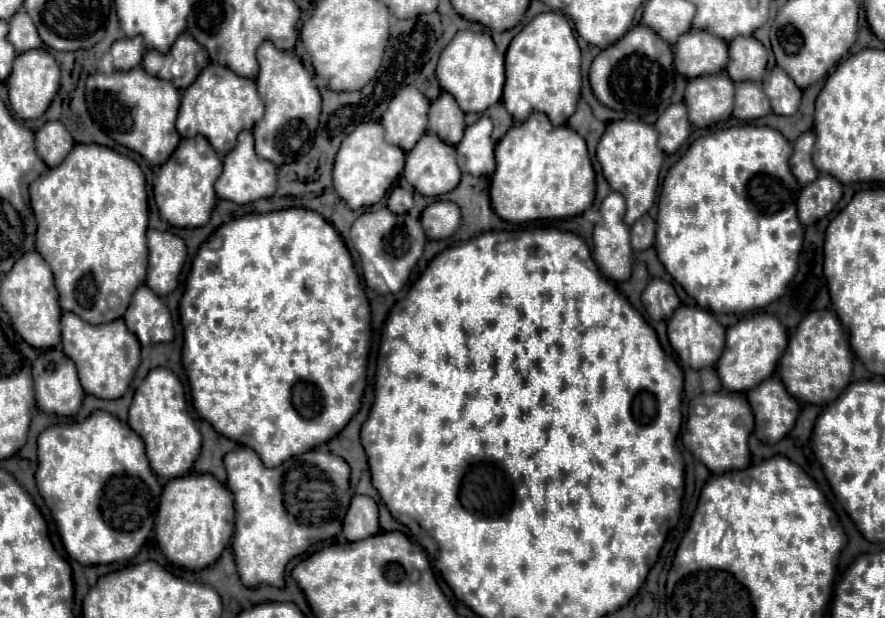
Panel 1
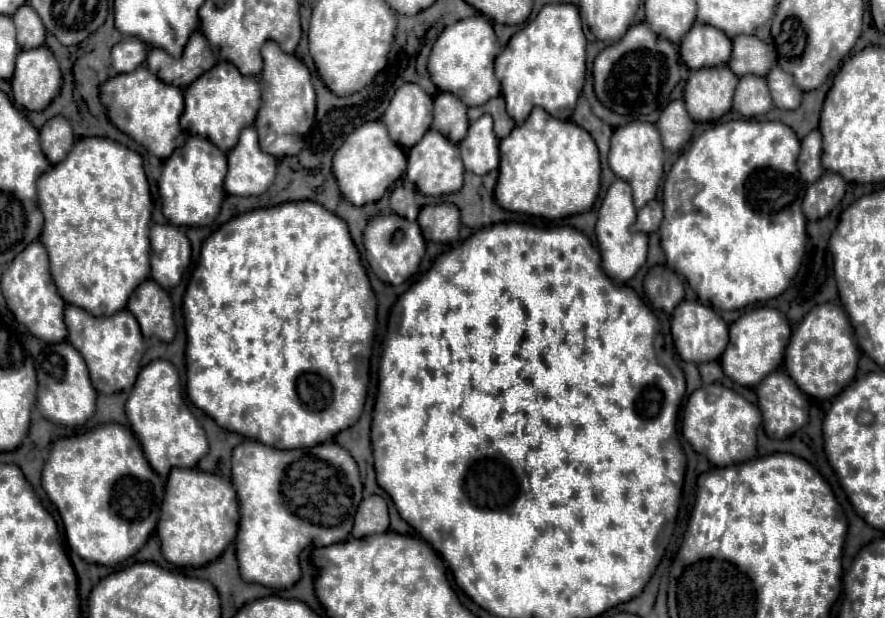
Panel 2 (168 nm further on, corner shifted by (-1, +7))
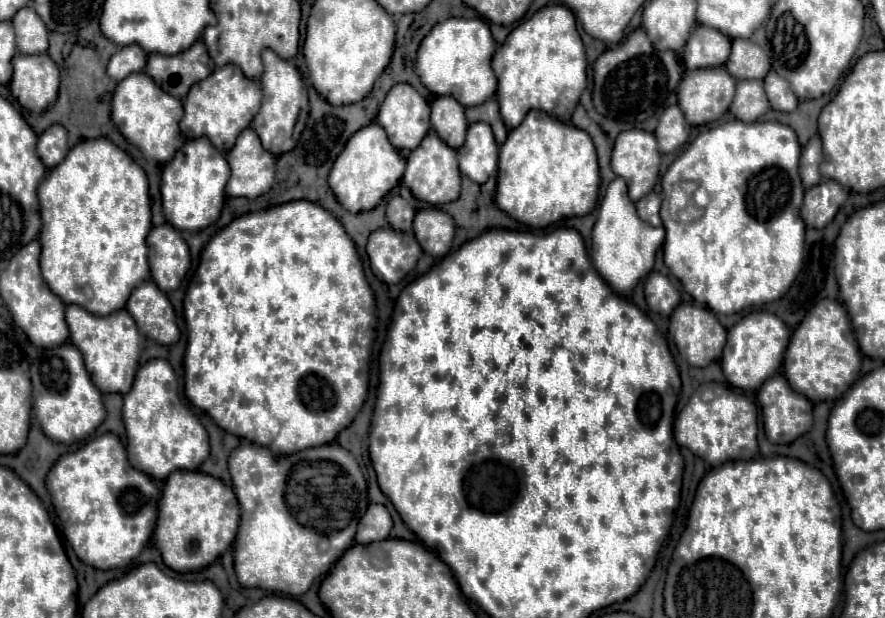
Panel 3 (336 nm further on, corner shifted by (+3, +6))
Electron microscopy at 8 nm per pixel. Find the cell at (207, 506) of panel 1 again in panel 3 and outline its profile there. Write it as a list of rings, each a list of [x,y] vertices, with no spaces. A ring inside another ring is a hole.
[[[174,471],[162,489],[156,523],[156,545],[164,563],[180,573],[204,569],[234,541],[240,507],[230,485],[200,471]]]

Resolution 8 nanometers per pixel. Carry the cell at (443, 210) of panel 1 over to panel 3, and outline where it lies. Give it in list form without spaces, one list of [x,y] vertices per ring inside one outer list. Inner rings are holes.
[[[422,209],[414,217],[414,235],[424,253],[432,257],[444,257],[454,239],[454,219],[440,209]]]

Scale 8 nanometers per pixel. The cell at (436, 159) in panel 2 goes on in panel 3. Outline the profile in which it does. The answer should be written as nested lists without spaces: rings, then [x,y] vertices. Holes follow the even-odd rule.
[[[430,131],[426,135],[426,139],[422,139],[422,143],[408,155],[404,183],[412,191],[412,195],[420,201],[426,201],[432,205],[456,201],[460,195],[460,183],[462,183],[456,151],[452,147],[446,147],[446,143],[442,143],[442,139],[438,139],[438,135],[434,135],[434,131]]]

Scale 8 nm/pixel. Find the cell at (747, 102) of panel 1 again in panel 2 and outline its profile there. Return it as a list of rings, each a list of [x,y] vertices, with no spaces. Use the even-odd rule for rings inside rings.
[[[740,78],[732,108],[746,118],[766,114],[772,108],[772,98],[770,98],[766,80],[764,78]]]

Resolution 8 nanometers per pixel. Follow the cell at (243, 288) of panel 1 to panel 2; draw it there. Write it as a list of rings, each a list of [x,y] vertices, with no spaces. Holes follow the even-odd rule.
[[[302,200],[302,202],[284,202],[270,208],[250,210],[228,220],[218,232],[210,234],[200,252],[200,260],[192,274],[192,280],[184,294],[184,316],[186,316],[186,368],[188,368],[188,398],[194,406],[202,408],[208,416],[216,420],[218,426],[238,432],[246,438],[274,446],[278,450],[306,448],[322,442],[334,440],[340,430],[346,430],[360,418],[372,381],[370,364],[376,329],[376,296],[370,288],[368,276],[362,274],[362,264],[358,250],[348,234],[348,226],[342,218],[328,212],[324,206]]]

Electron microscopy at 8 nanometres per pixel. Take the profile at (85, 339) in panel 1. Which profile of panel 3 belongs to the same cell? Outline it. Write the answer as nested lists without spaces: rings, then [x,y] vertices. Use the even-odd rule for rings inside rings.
[[[78,305],[66,307],[66,323],[70,327],[70,341],[82,351],[92,383],[102,393],[126,393],[132,387],[138,359],[140,359],[140,335],[132,315],[126,309],[114,311],[106,317],[94,315]]]

